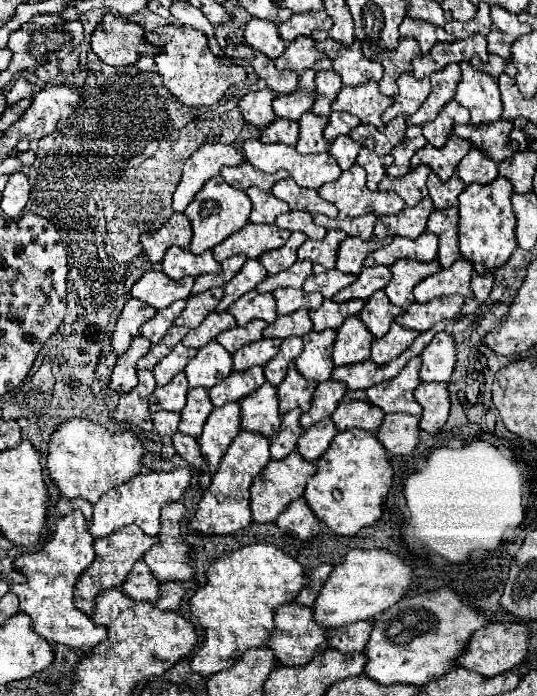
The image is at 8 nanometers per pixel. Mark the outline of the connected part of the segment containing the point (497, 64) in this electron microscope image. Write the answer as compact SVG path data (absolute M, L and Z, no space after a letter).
M490 56L486 62L480 62L480 60L470 60L472 68L476 70L482 70L482 72L490 72L494 78L498 78L500 74L508 74L508 76L516 76L516 68L512 62L508 60L502 60L498 56Z

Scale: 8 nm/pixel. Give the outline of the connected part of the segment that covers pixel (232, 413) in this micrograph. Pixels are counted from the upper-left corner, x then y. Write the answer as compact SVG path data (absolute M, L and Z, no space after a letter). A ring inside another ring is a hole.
M228 402L222 408L214 408L204 424L202 436L198 438L200 452L214 474L218 470L220 458L228 450L230 442L240 432L240 406L236 402Z

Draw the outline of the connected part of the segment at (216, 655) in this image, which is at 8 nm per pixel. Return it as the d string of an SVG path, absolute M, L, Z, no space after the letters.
M264 542L242 546L210 562L206 578L208 578L206 584L198 588L196 594L190 598L190 612L196 616L198 624L206 632L202 646L192 656L192 662L190 662L192 670L202 676L210 676L230 668L238 660L238 654L246 652L248 648L264 646L274 630L274 610L280 604L292 602L308 582L308 574L302 564L298 564L296 560L292 560L290 556L286 556L282 550L274 548L272 544L264 544Z

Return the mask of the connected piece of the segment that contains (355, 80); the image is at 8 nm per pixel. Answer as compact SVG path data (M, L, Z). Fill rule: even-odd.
M314 30L312 38L316 42L316 48L320 48L332 60L334 72L340 74L346 86L360 86L370 80L380 82L382 64L366 60L358 40L354 40L352 46L344 48L342 44L334 42L326 32L320 32L320 30Z

